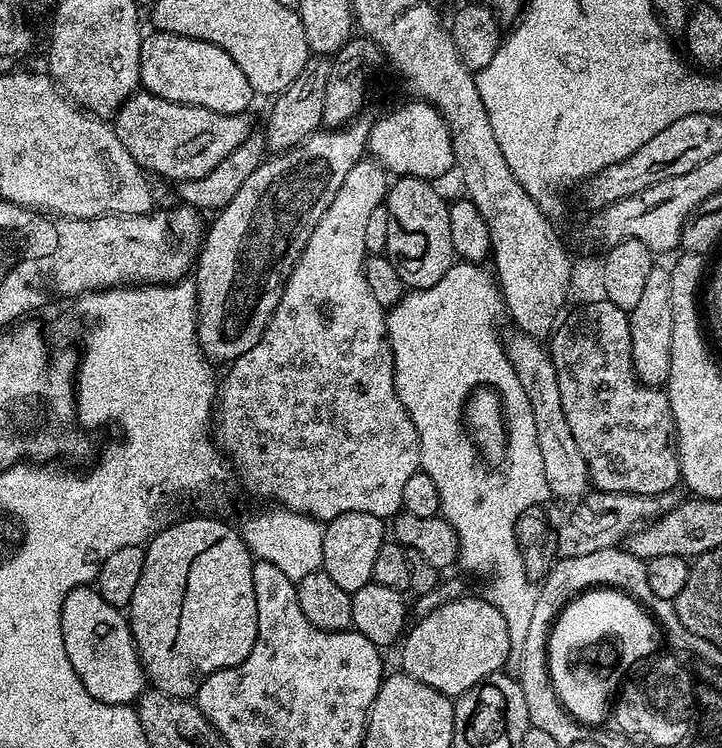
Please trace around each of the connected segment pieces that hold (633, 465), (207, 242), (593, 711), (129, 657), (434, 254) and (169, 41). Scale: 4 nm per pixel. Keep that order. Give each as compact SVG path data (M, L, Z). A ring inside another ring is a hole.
M597 298L566 316L551 333L550 355L558 374L562 411L586 460L591 487L635 496L673 491L681 478L670 398L664 388L643 384L632 369L628 313L614 302Z
M357 118L345 124L343 128L317 130L307 136L302 143L294 146L289 152L282 152L265 159L242 182L242 190L230 198L225 208L215 213L216 221L207 225L200 255L194 265L194 283L196 286L196 337L200 349L213 362L237 360L266 330L278 302L282 298L282 290L302 254L306 250L306 242L310 242L310 234L314 234L314 226L326 214L326 206L334 202L334 194L338 194L338 186L346 179L350 166L365 159L371 119Z
M589 589L564 608L548 637L548 674L564 708L584 724L600 724L610 716L610 701L623 679L641 660L647 660L662 644L662 629L651 612L620 589Z
M95 587L70 590L62 606L62 638L74 674L78 674L82 686L86 686L95 700L131 705L140 699L146 690L146 677L128 617L121 609L103 600Z
M401 176L391 181L386 197L388 229L386 230L386 252L395 259L398 278L402 278L405 289L429 288L434 282L442 282L442 274L450 270L454 263L454 253L450 242L449 201L440 197L435 183L417 176Z
M153 31L140 42L140 83L143 91L153 92L173 104L196 104L199 108L222 114L238 114L251 109L254 93L246 74L222 50L210 42L202 42L169 32Z

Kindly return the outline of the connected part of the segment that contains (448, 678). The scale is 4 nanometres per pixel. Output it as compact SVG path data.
M469 594L460 595L456 600L438 606L432 613L419 617L407 629L403 644L404 649L400 652L403 671L453 698L501 671L508 655L514 652L506 618L502 618L487 598L480 597L479 600Z

